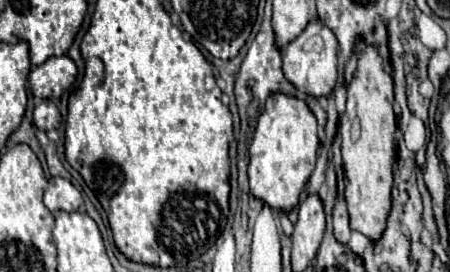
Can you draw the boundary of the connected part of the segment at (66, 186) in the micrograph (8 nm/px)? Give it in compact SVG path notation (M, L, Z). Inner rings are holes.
M53 177L49 181L49 187L45 191L45 207L51 211L51 213L57 213L57 211L67 211L67 213L73 213L81 207L83 203L83 197L81 193L73 187L71 181L63 179L63 177Z

